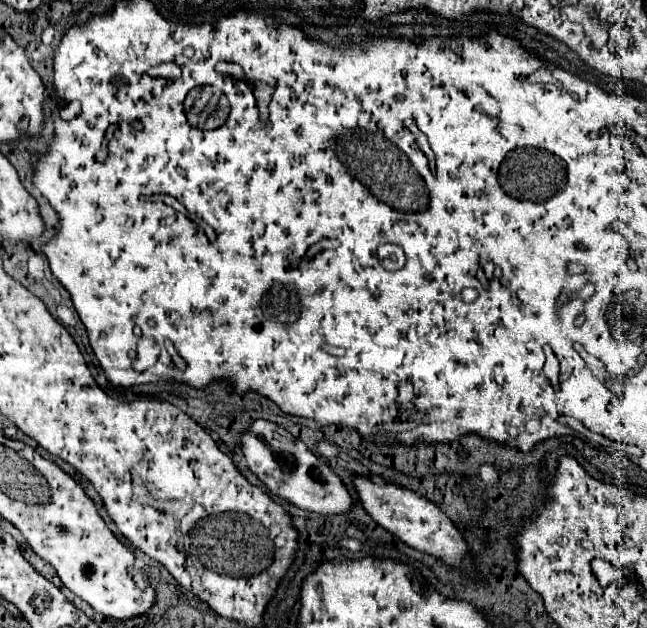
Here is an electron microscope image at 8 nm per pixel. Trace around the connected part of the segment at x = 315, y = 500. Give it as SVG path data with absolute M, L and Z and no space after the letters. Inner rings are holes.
M256 419L240 435L240 439L242 453L248 461L250 471L268 487L270 493L280 495L300 509L308 509L320 515L350 511L352 499L342 481L330 471L326 463L322 463L302 441L290 435L284 427L266 419Z

